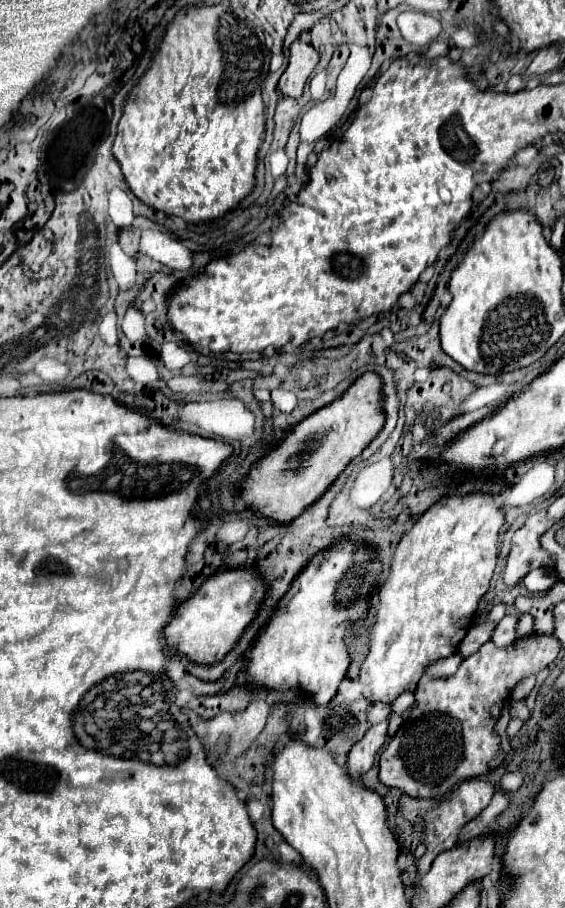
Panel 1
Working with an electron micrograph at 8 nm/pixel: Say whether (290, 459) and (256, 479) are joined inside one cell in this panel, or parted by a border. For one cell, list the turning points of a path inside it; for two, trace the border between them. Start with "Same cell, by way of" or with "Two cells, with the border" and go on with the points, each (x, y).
Same cell, by way of (275, 467)

